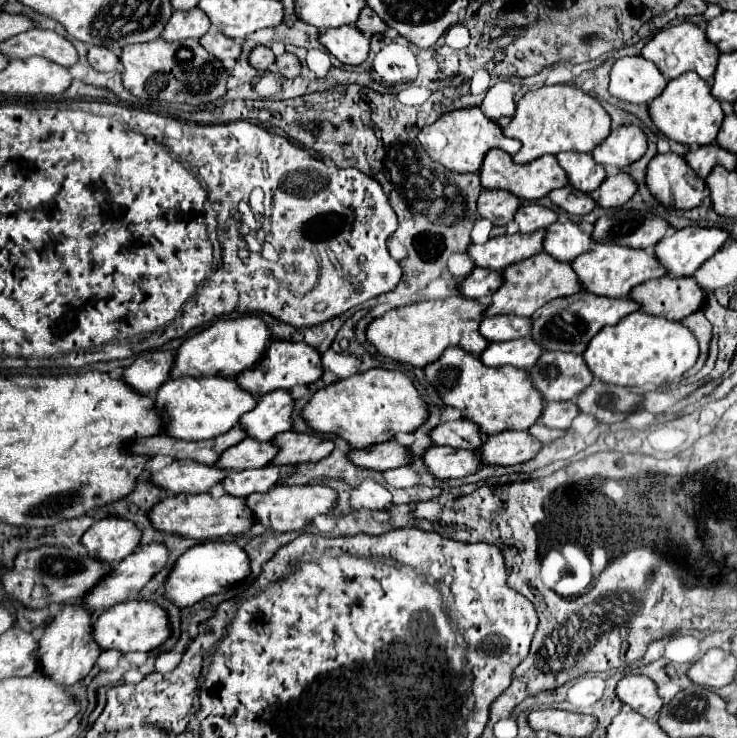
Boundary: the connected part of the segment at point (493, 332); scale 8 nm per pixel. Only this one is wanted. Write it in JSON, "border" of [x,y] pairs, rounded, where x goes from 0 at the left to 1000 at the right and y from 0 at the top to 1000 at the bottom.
{"border":[[[658,428],[653,434],[653,453],[664,463],[682,463],[718,455],[718,431],[707,428]]]}

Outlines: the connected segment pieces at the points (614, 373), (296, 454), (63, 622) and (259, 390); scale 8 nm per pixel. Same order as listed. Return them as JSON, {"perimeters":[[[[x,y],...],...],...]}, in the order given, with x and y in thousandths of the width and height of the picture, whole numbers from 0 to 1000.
{"perimeters":[[[[867,420],[848,428],[834,442],[821,442],[821,447],[813,447],[791,477],[791,485],[810,515],[853,528],[870,528],[875,520],[905,526],[943,493],[946,482],[946,461],[929,442],[894,428],[872,425]]],[[[387,585],[376,588],[368,596],[379,612],[370,621],[370,631],[406,631],[417,626],[433,626],[452,610],[452,599],[436,591],[406,588],[406,585]]],[[[85,818],[80,832],[61,851],[61,859],[56,862],[53,878],[50,878],[56,911],[64,919],[69,919],[75,927],[83,927],[91,932],[104,927],[123,911],[134,886],[137,881],[123,864],[123,832],[115,832],[115,827],[99,827],[99,818]]],[[[376,461],[370,463],[354,482],[354,488],[341,496],[338,501],[327,504],[319,515],[322,520],[335,528],[338,534],[343,534],[346,539],[365,534],[370,528],[392,528],[398,523],[414,523],[422,520],[427,515],[433,515],[438,507],[438,496],[436,496],[436,482],[430,480],[427,472],[411,466],[411,463],[384,463]]]]}

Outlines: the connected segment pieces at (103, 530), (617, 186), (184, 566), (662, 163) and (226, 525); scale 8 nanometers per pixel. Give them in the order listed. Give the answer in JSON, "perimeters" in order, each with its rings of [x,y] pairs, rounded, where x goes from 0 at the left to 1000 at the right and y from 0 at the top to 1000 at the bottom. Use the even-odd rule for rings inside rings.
{"perimeters":[[[[142,702],[129,707],[129,713],[113,724],[110,734],[121,756],[156,767],[189,740],[189,729],[186,715],[167,702]]],[[[840,233],[834,238],[821,241],[818,249],[802,263],[802,268],[815,282],[840,282],[851,271],[856,271],[862,257],[864,257],[864,252],[859,252],[859,244],[851,236]]],[[[275,734],[256,743],[243,759],[235,764],[232,778],[224,783],[224,805],[229,816],[237,821],[262,821],[284,805],[297,805],[303,797],[330,786],[338,778],[338,756],[335,751],[316,734]]],[[[910,206],[891,209],[886,220],[881,220],[875,247],[881,260],[902,282],[913,285],[938,285],[962,266],[957,244],[946,241],[929,217]],[[946,249],[954,249],[954,255]]],[[[265,669],[251,675],[224,675],[213,680],[205,694],[202,705],[210,718],[227,721],[227,724],[240,724],[246,729],[262,729],[262,732],[292,732],[303,726],[322,726],[332,718],[341,715],[343,702],[338,702],[338,691],[332,691],[332,675],[319,675],[319,672],[300,672],[297,678],[289,678],[284,669]]]]}

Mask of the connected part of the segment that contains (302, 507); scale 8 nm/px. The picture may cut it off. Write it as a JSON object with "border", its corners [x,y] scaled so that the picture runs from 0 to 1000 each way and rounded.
{"border":[[[370,659],[357,669],[335,672],[335,688],[343,702],[365,721],[395,721],[417,713],[430,696],[441,696],[455,686],[457,669],[444,659]]]}

